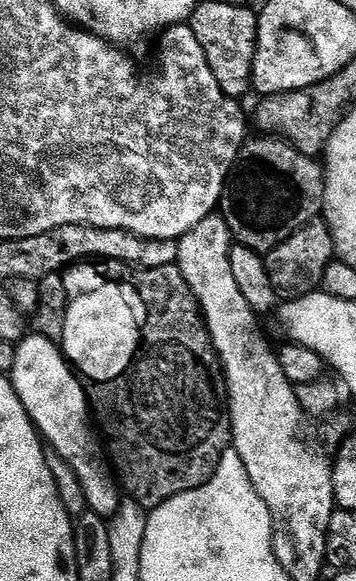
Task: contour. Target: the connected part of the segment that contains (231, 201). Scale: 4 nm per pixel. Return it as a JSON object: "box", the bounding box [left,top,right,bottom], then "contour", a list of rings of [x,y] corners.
{"box":[218,133,326,253],"contour":[[[264,133],[259,137],[261,139],[249,138],[242,148],[243,154],[232,164],[228,180],[224,182],[220,194],[218,213],[226,221],[229,232],[237,244],[257,253],[267,253],[321,214],[326,171],[313,156],[303,155],[288,140],[271,133]]]}

